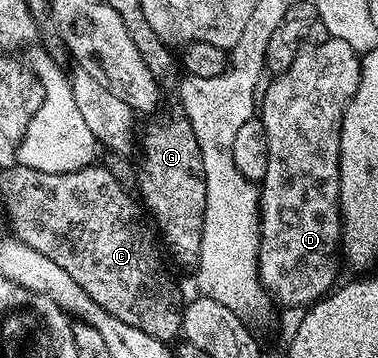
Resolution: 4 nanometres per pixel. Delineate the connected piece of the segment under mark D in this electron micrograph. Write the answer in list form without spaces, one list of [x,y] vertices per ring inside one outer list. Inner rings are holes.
[[[328,37],[324,43],[297,56],[288,69],[273,78],[266,94],[265,89],[261,94],[260,117],[268,139],[268,171],[260,183],[258,199],[258,278],[277,304],[279,301],[282,305],[309,307],[321,301],[339,280],[338,256],[342,244],[340,127],[347,103],[359,86],[361,70],[361,56],[355,49],[342,39]],[[326,141],[334,141],[334,145],[326,149]]]

